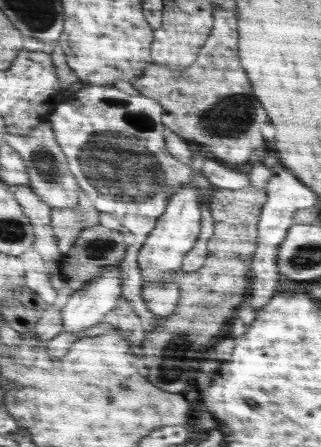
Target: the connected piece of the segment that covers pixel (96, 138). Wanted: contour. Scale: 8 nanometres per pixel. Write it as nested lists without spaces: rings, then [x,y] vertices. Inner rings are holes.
[[[89,85],[75,93],[71,99],[67,98],[57,104],[48,119],[83,196],[99,211],[99,223],[101,226],[121,232],[125,237],[126,254],[118,267],[122,281],[122,297],[129,302],[142,324],[151,326],[157,325],[161,319],[145,308],[147,305],[141,297],[143,278],[139,271],[137,256],[149,232],[155,227],[158,217],[163,215],[169,198],[175,195],[180,185],[194,180],[191,164],[180,162],[167,151],[162,115],[163,110],[159,102],[145,97],[142,93],[139,96],[132,96],[114,86]]]

